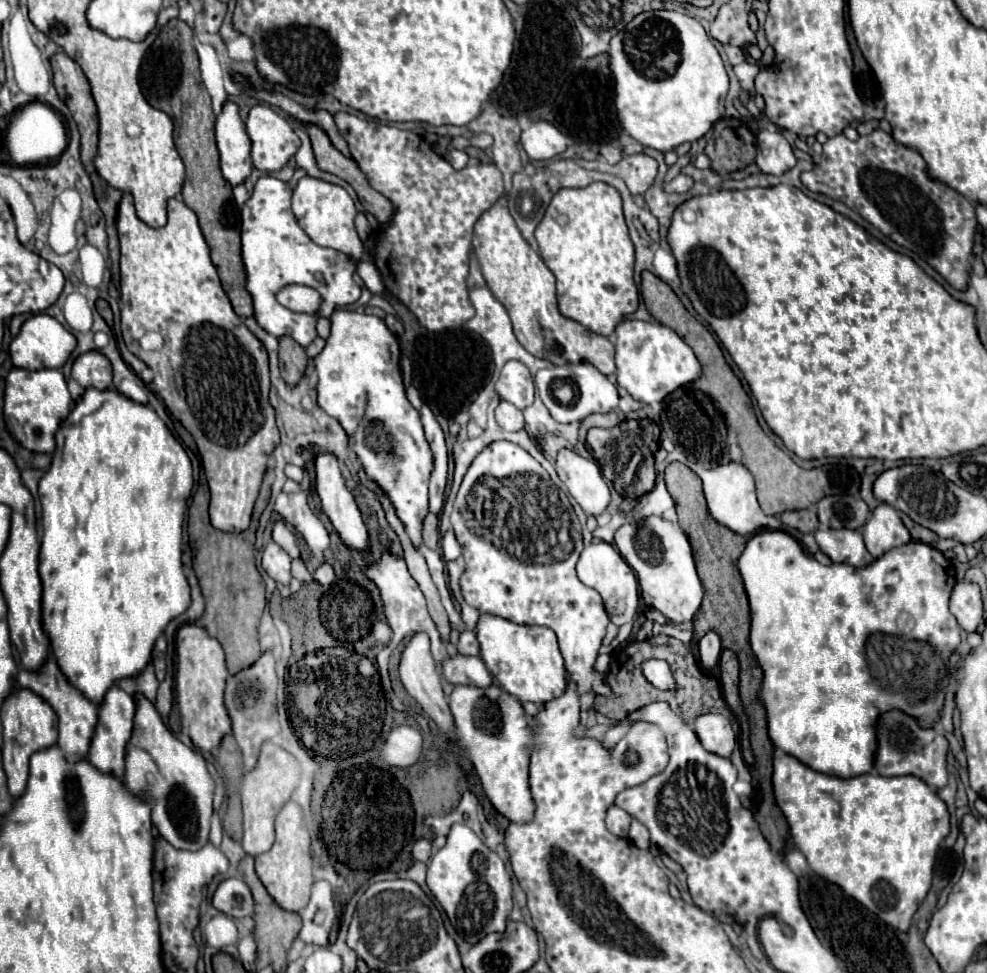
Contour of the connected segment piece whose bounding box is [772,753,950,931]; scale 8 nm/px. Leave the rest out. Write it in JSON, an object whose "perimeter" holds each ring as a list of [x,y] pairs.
{"perimeter":[[[786,753],[774,757],[772,785],[776,803],[790,825],[792,841],[806,857],[810,869],[826,881],[836,883],[844,893],[854,897],[888,925],[908,931],[912,915],[930,889],[938,845],[950,831],[946,803],[940,801],[924,781],[912,775],[882,777],[866,773],[852,779],[838,779],[818,773]]]}

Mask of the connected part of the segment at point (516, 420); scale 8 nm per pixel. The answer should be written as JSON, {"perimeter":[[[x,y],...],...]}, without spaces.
{"perimeter":[[[500,401],[500,405],[496,407],[496,421],[504,431],[520,431],[520,429],[524,429],[522,411],[516,409],[512,403],[506,403],[506,401]]]}

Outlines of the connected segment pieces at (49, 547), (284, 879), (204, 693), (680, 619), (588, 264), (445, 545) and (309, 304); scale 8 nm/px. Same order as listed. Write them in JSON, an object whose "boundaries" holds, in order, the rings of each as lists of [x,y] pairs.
{"boundaries":[[[[86,389],[82,399],[72,405],[68,419],[62,423],[60,431],[56,433],[56,443],[58,447],[52,465],[40,481],[40,503],[42,503],[42,525],[44,525],[44,537],[40,545],[40,557],[38,557],[38,573],[42,579],[42,629],[50,639],[50,649],[62,675],[88,701],[100,705],[112,685],[116,685],[120,679],[138,677],[146,669],[152,657],[154,643],[160,637],[160,633],[174,617],[182,615],[190,605],[190,587],[182,573],[182,561],[180,561],[182,523],[184,523],[186,503],[178,503],[178,501],[188,499],[192,493],[192,465],[182,445],[166,429],[164,421],[156,415],[152,407],[134,403],[122,397],[120,393],[116,393],[114,389],[108,391]]],[[[286,803],[276,817],[276,841],[270,851],[256,857],[256,875],[266,887],[268,895],[286,911],[302,911],[310,897],[312,857],[310,857],[310,833],[304,827],[302,809],[296,803]]],[[[188,623],[176,635],[178,671],[176,671],[176,699],[180,715],[190,723],[188,735],[200,751],[218,749],[222,737],[232,733],[232,721],[224,705],[224,687],[228,679],[222,645],[212,639],[202,627]]],[[[662,517],[628,523],[618,529],[614,545],[636,573],[644,603],[658,609],[672,623],[690,623],[700,607],[704,589],[696,573],[690,541],[680,525],[672,525]]],[[[592,183],[582,189],[560,189],[536,229],[536,241],[546,267],[556,277],[558,309],[564,317],[608,337],[624,315],[638,309],[634,245],[614,187]]],[[[448,531],[444,537],[442,537],[442,555],[446,561],[452,561],[452,559],[458,559],[462,553],[462,547],[458,545],[456,537],[452,531]]],[[[288,285],[278,293],[278,301],[292,311],[316,313],[316,309],[320,305],[320,293],[304,287],[304,285]]]]}

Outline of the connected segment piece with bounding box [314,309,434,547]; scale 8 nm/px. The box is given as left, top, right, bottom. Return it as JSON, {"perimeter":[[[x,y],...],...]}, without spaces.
{"perimeter":[[[336,309],[332,313],[330,321],[332,321],[332,331],[326,341],[326,347],[314,357],[314,365],[316,365],[316,373],[318,373],[318,387],[316,387],[318,405],[330,417],[340,421],[340,425],[344,427],[346,435],[350,439],[348,447],[358,457],[360,467],[364,469],[368,479],[374,481],[388,495],[412,545],[420,547],[422,545],[422,523],[424,523],[424,517],[428,515],[428,481],[430,481],[430,473],[434,469],[434,457],[432,457],[430,445],[424,437],[420,415],[412,407],[412,403],[408,401],[408,397],[404,393],[402,373],[400,373],[400,365],[398,365],[398,355],[400,355],[398,339],[386,327],[386,323],[374,315]]]}

